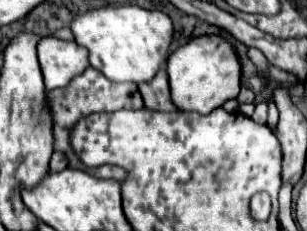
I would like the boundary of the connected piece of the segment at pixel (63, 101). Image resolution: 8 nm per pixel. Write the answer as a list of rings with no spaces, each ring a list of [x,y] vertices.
[[[88,67],[84,73],[76,75],[66,87],[52,89],[48,95],[50,95],[50,107],[54,107],[54,123],[56,123],[56,131],[58,131],[58,139],[54,139],[54,149],[66,153],[66,157],[70,161],[70,167],[78,167],[80,171],[86,171],[86,173],[96,175],[96,177],[110,177],[110,179],[122,181],[126,177],[126,173],[120,167],[114,167],[114,165],[86,167],[80,161],[80,157],[74,153],[74,149],[70,145],[70,135],[72,135],[76,123],[80,119],[92,115],[92,113],[110,113],[110,111],[120,111],[120,109],[142,109],[144,101],[142,101],[140,93],[138,93],[138,85],[108,81],[98,69]]]

